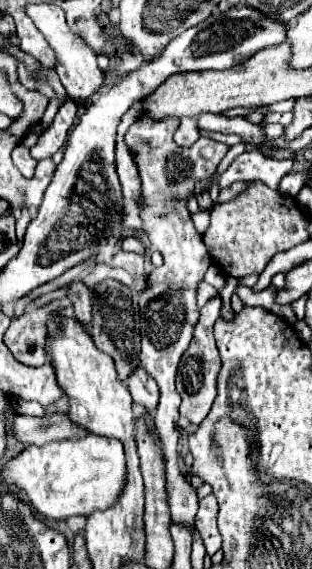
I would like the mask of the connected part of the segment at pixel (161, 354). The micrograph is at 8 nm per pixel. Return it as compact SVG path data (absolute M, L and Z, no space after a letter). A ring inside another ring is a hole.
M149 115L139 117L129 131L125 133L125 143L129 147L129 153L139 169L141 177L141 199L137 203L139 215L143 219L143 229L147 233L147 239L153 249L161 251L165 257L165 263L159 269L153 269L147 275L147 287L139 293L139 313L141 313L141 367L157 381L161 397L159 397L159 407L155 411L155 425L157 433L161 439L163 455L167 461L167 493L169 493L169 505L171 505L171 517L173 523L189 523L193 527L193 519L197 513L197 493L191 487L191 483L181 475L177 467L177 441L179 441L179 403L181 397L175 391L175 373L181 355L189 347L189 341L193 339L193 329L199 321L199 307L195 301L195 291L199 281L203 279L207 267L209 267L209 253L203 245L201 235L193 227L191 213L187 211L187 199L193 197L193 183L199 183L201 179L209 179L209 175L215 173L217 165L229 151L229 145L213 141L209 137L199 137L193 147L177 147L173 141L173 133L179 125L179 119L149 119Z

